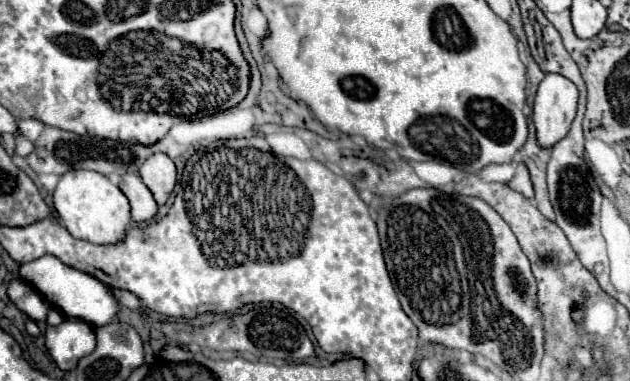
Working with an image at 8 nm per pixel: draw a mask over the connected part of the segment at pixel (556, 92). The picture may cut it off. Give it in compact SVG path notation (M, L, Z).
M559 73L545 75L539 83L533 107L533 123L541 147L553 147L567 135L575 119L577 99L579 91L573 81Z

